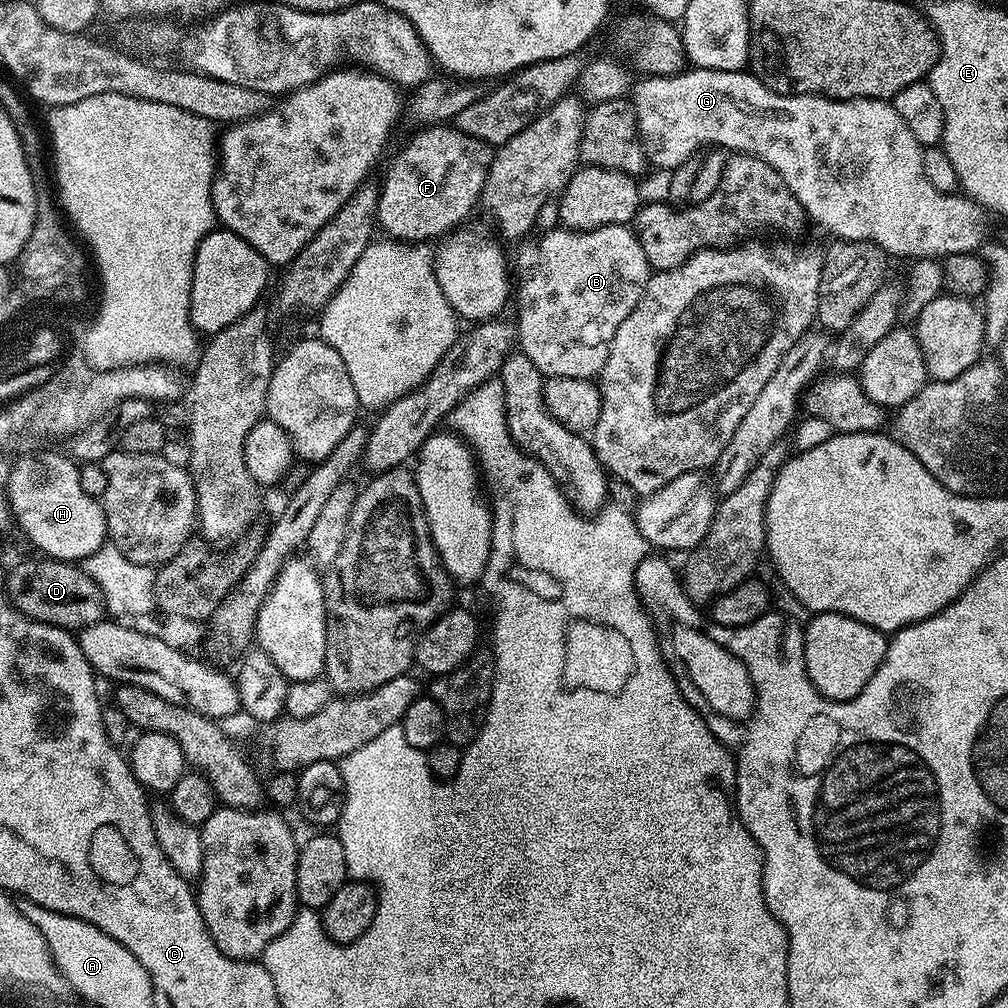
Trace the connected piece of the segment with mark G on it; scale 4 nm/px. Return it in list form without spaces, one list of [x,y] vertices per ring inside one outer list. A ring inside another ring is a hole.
[[[689,67],[675,76],[650,76],[641,79],[641,84],[631,89],[631,108],[636,114],[636,131],[640,145],[647,156],[647,163],[653,168],[666,168],[673,170],[687,159],[695,157],[699,148],[707,149],[709,146],[719,146],[732,154],[743,154],[745,156],[757,156],[762,158],[774,170],[778,172],[790,186],[790,194],[798,198],[798,202],[804,207],[804,215],[809,221],[812,220],[820,228],[829,232],[829,237],[842,240],[869,240],[871,244],[877,244],[889,257],[908,256],[907,258],[943,258],[962,254],[963,252],[976,252],[989,239],[988,219],[989,213],[980,204],[973,200],[959,198],[952,194],[945,194],[934,190],[930,186],[930,178],[922,170],[922,154],[924,148],[910,134],[906,122],[898,118],[898,110],[892,108],[887,100],[831,100],[829,96],[784,96],[781,92],[770,90],[758,77],[752,75],[751,71],[743,70],[731,72],[730,70],[702,69]]]

